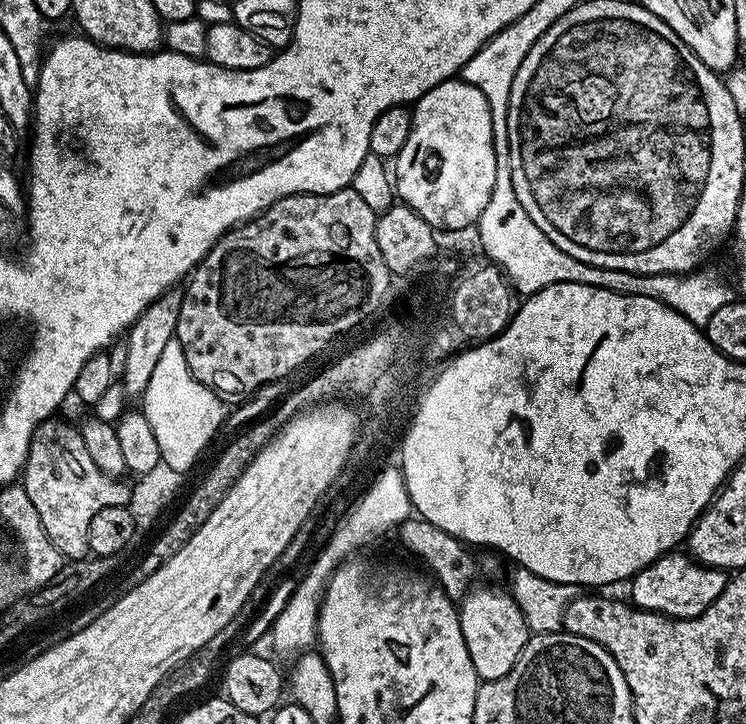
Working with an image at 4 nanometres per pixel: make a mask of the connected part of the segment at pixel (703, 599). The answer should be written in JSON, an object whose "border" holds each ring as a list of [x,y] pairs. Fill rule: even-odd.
{"border":[[[684,550],[665,552],[650,566],[646,566],[638,575],[632,577],[631,603],[643,612],[660,612],[664,616],[673,616],[676,620],[689,620],[701,616],[708,607],[726,590],[730,576],[725,569],[711,568],[692,559]]]}

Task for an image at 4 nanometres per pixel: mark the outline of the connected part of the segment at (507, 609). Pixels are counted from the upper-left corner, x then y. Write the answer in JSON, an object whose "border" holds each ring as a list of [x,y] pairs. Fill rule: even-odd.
{"border":[[[507,591],[475,592],[458,604],[462,638],[466,638],[466,650],[470,650],[470,662],[474,662],[477,677],[481,681],[500,680],[518,662],[530,631],[522,610]]]}

